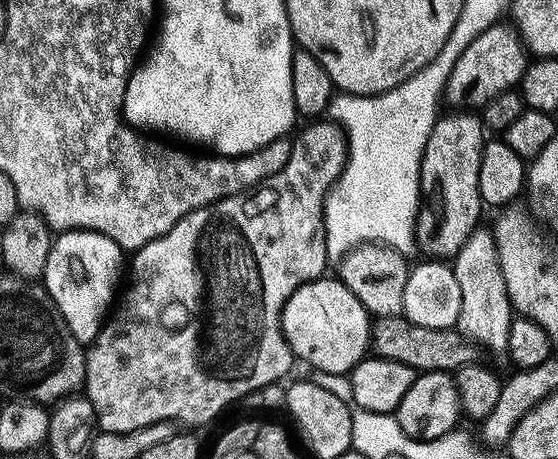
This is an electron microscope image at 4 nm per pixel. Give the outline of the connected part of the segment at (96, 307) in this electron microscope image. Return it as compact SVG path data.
M64 231L54 238L47 265L43 269L43 285L55 301L72 336L82 345L92 343L102 329L102 321L106 318L105 313L115 293L119 271L123 269L121 258L121 247L97 231Z

